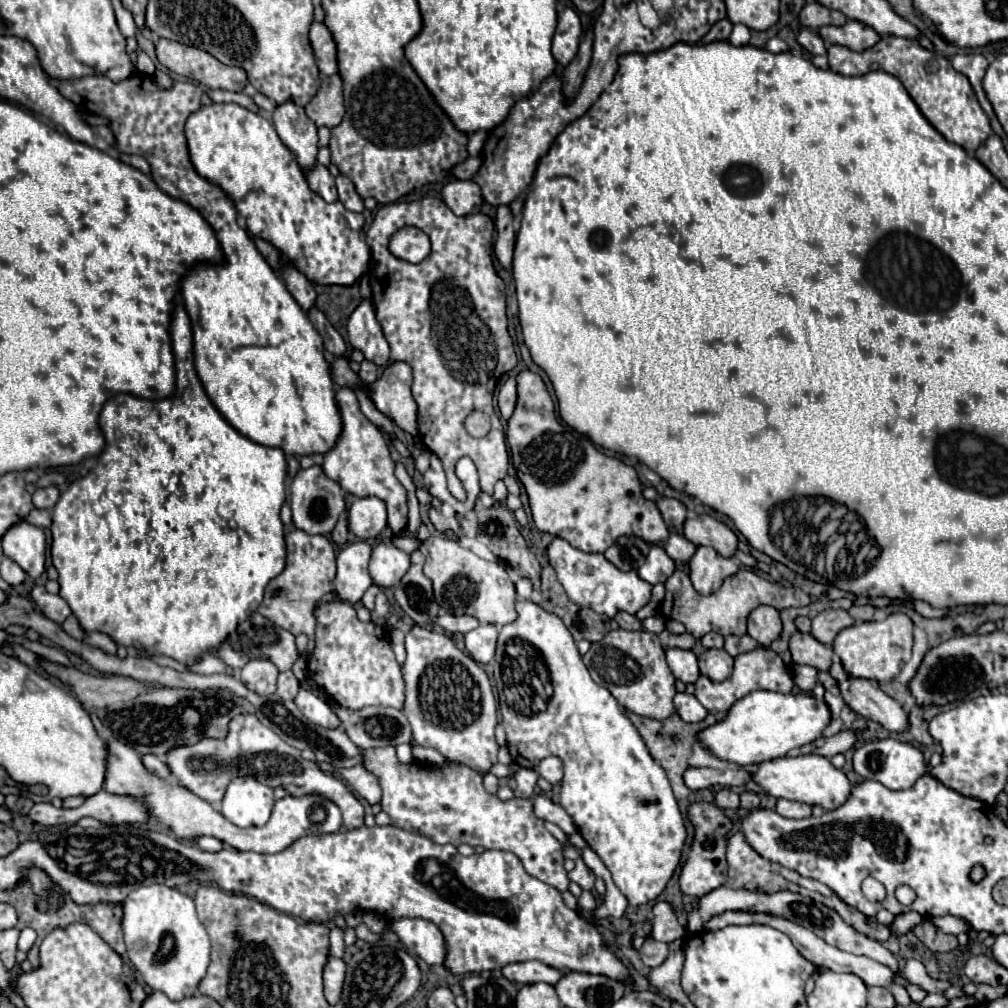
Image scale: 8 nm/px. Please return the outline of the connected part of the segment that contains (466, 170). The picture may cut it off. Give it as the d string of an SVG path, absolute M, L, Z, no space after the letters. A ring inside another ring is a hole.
M470 156L466 162L458 164L458 166L452 170L452 176L458 178L458 180L472 180L472 178L478 174L480 166L482 166L482 158L472 158L472 156Z

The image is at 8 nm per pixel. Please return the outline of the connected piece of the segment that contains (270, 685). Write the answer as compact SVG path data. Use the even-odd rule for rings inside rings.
M266 658L250 660L242 668L242 682L258 694L272 694L276 690L276 678L278 678L278 668Z

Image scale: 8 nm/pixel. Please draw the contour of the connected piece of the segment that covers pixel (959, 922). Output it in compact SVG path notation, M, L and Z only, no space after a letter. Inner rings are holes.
M934 916L934 918L930 918L930 922L944 934L954 934L954 936L958 936L960 932L966 932L966 928L968 928L968 926L964 926L964 920L956 918L956 916L940 916L940 918Z

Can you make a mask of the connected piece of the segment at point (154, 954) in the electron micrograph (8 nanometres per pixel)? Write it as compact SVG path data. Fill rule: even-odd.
M160 884L132 890L124 902L122 928L128 958L152 990L164 992L174 1002L196 994L210 964L210 938L188 894Z

